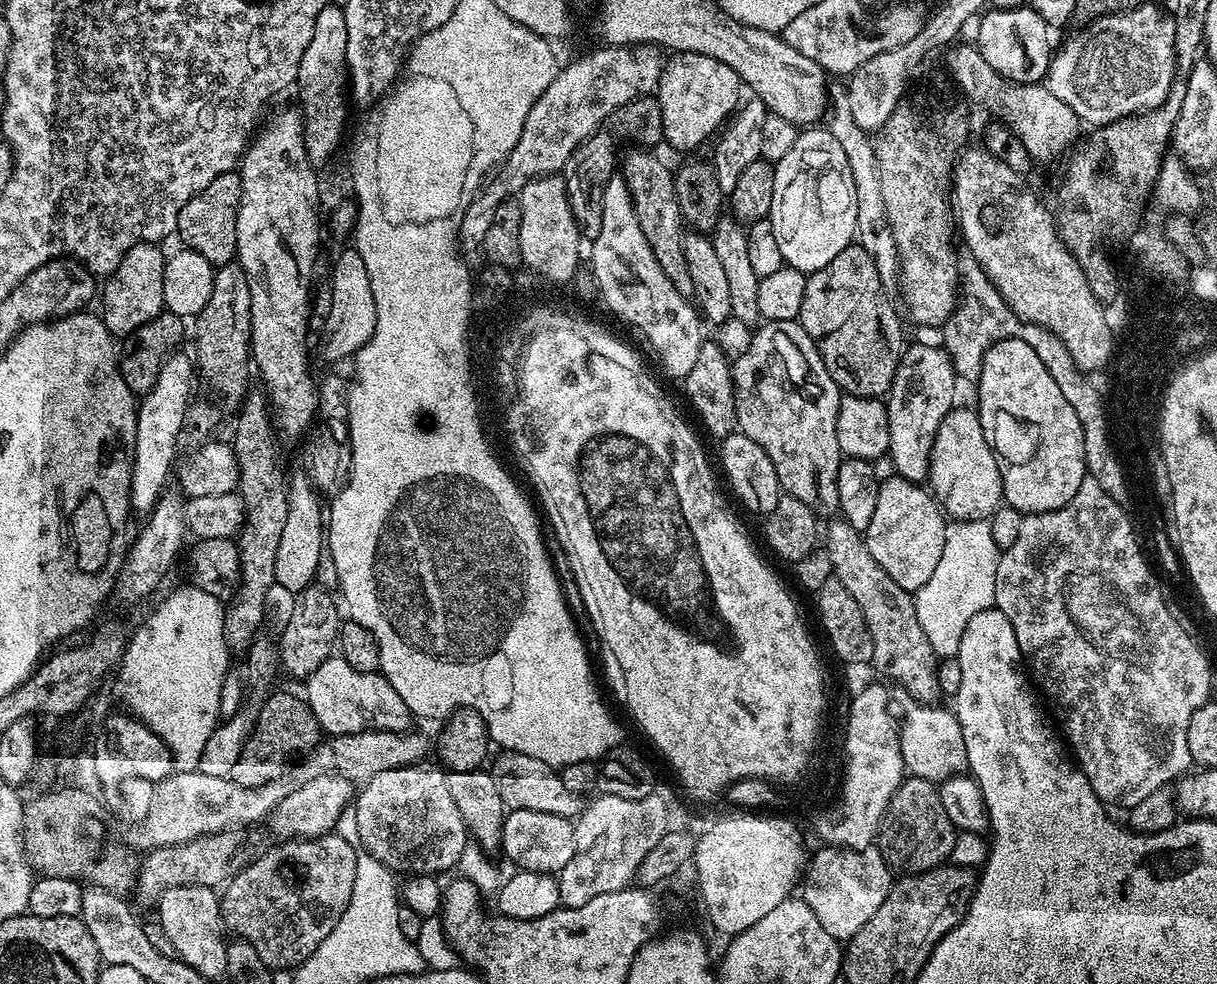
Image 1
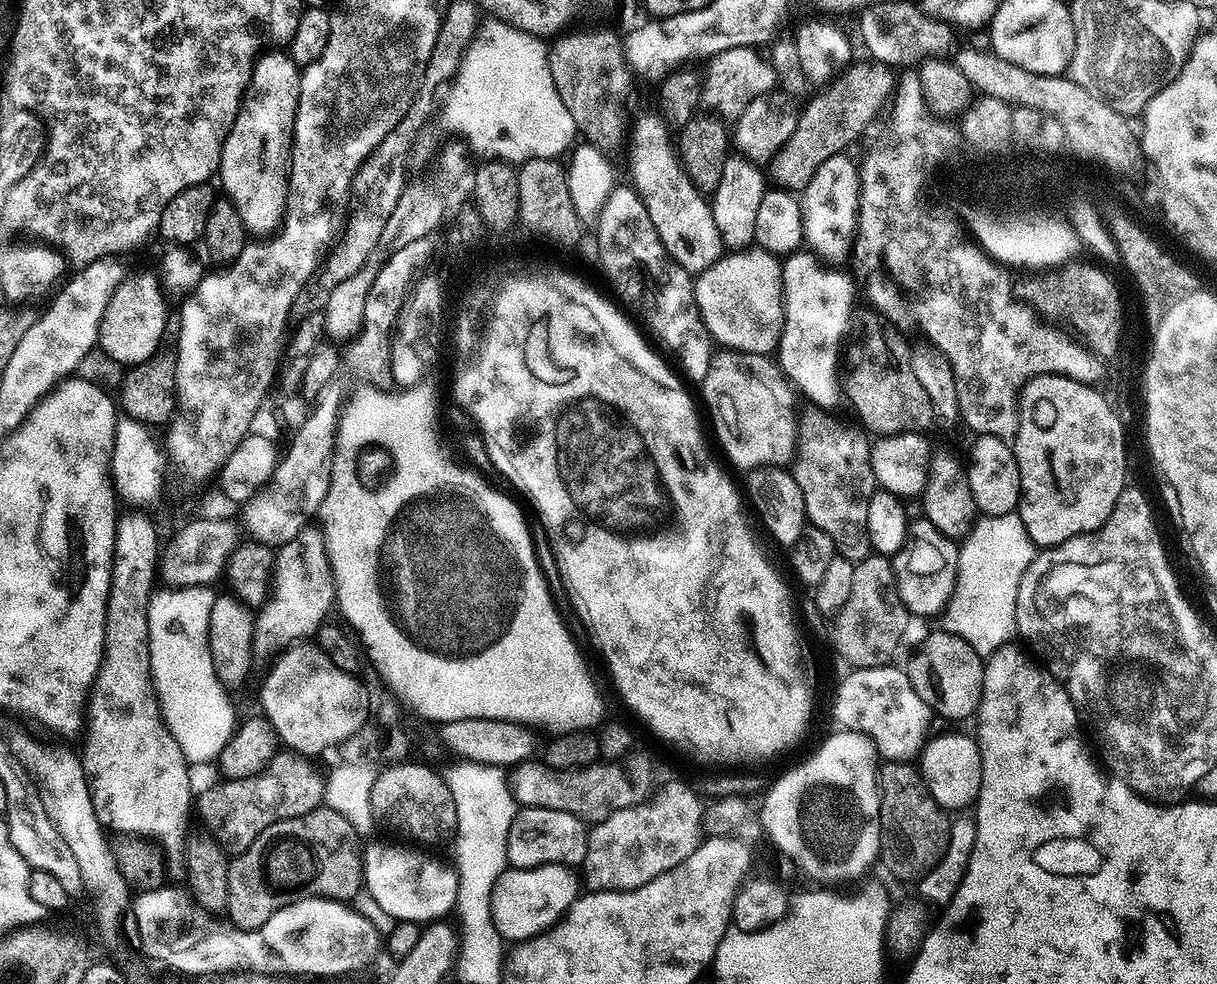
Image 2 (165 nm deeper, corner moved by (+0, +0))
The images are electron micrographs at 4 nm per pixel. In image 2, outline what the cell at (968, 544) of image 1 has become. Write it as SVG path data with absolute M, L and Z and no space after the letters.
M984 514L972 524L966 535L959 541L960 553L956 556L956 585L952 588L952 597L944 608L943 631L962 638L971 644L977 653L987 654L1009 639L1008 635L1016 632L1016 614L1010 592L1004 589L1004 575L1012 568L1015 560L1024 556L1024 551L1030 548L1028 532L1019 515L1000 516L1001 514Z

